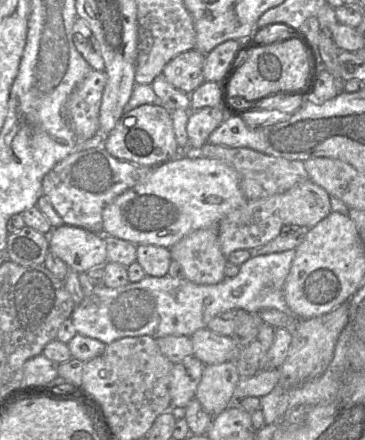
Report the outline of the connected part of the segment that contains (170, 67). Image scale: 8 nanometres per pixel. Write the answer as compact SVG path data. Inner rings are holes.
M196 49L181 53L169 61L162 72L176 89L191 94L202 83L205 56Z

